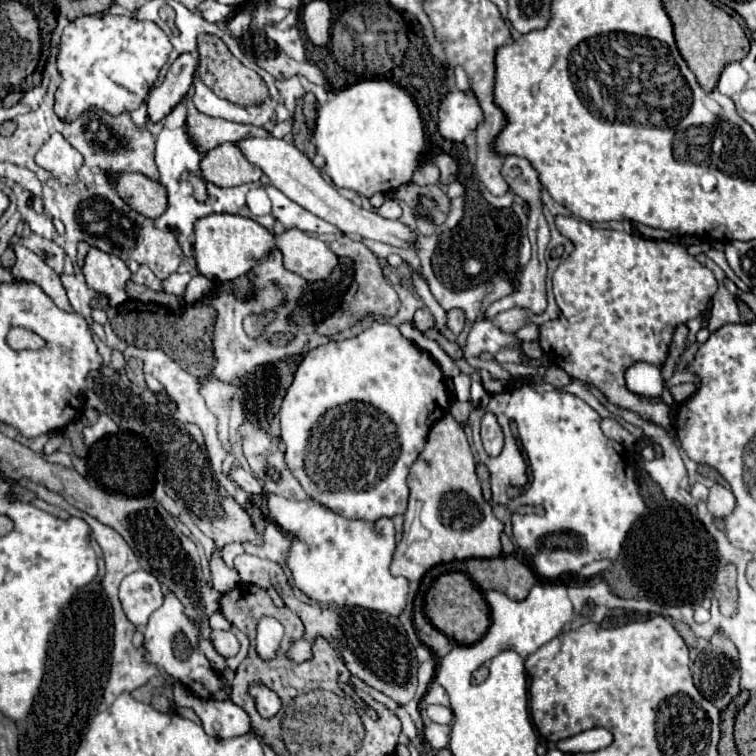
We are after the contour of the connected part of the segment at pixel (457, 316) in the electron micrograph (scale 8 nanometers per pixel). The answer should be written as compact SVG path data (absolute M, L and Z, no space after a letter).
M459 310L447 312L447 326L449 326L449 330L451 330L455 336L459 336L461 330L463 330L463 326L465 326L465 316L463 316L463 312L459 312Z

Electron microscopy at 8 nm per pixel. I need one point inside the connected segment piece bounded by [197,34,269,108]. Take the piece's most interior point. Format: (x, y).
(218, 68)

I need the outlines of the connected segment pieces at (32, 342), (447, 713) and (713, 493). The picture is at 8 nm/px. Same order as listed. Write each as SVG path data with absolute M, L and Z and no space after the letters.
M13 328L9 332L9 336L7 336L7 342L15 350L23 350L23 348L27 348L27 350L39 350L45 344L45 340L41 336L37 336L31 330L25 330L25 328Z
M427 706L427 716L437 724L449 724L453 720L453 712L445 706Z
M715 484L709 490L707 508L709 508L709 514L713 518L727 518L733 512L733 508L735 508L735 496L733 496L733 492L727 490L721 484Z

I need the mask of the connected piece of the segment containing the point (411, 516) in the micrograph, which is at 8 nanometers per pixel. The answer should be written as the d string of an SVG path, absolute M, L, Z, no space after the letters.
M445 414L431 428L423 452L409 470L407 486L413 488L413 496L409 496L403 540L397 544L391 562L393 576L421 580L429 568L441 562L501 556L499 534L503 524L481 494L471 446L453 416Z

